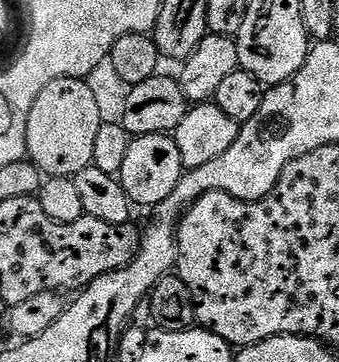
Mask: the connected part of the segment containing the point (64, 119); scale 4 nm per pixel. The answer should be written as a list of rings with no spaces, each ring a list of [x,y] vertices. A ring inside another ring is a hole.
[[[54,79],[34,99],[24,128],[24,151],[43,176],[69,179],[93,164],[92,144],[103,121],[86,79]]]

